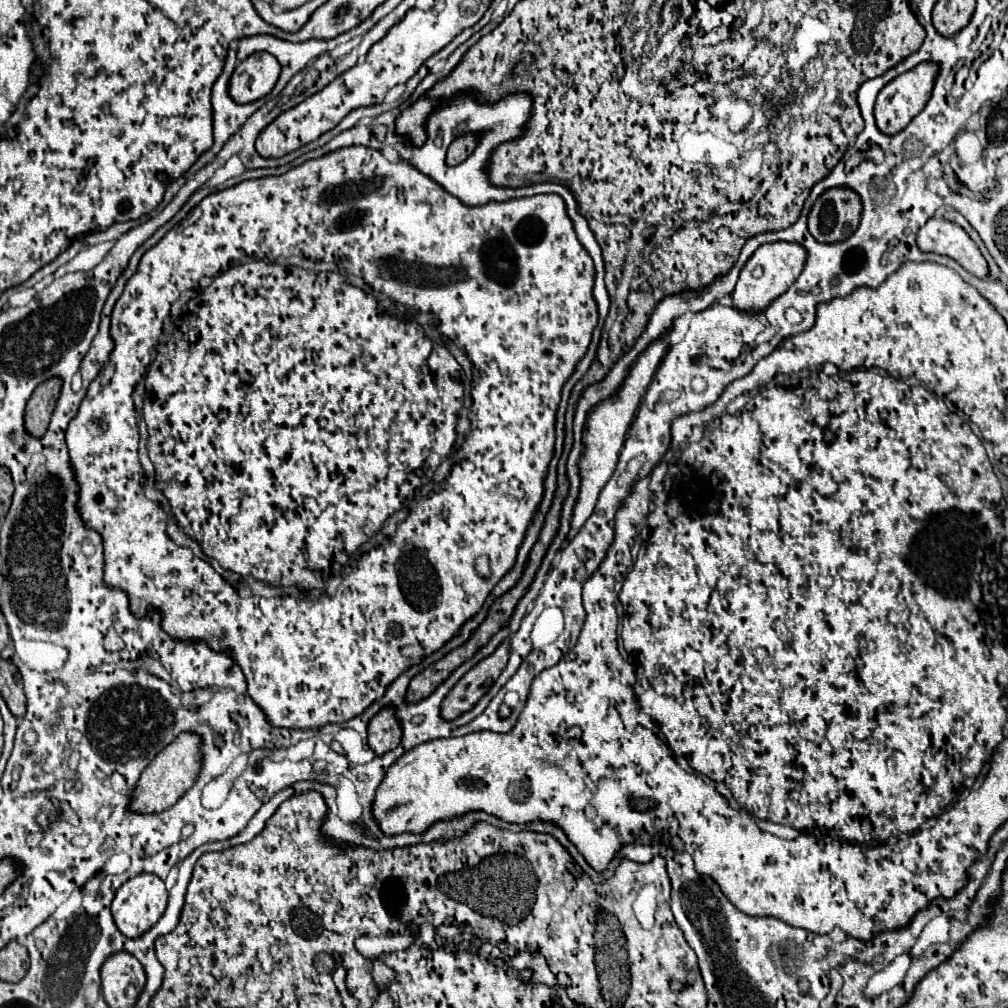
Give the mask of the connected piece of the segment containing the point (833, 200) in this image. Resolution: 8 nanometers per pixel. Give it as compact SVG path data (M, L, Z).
M848 188L826 190L808 214L808 232L822 244L844 242L858 228L860 196Z

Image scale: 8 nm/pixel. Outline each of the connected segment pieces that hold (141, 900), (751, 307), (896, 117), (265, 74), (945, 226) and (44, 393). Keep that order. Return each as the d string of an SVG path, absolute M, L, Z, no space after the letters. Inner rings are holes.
M138 874L118 888L118 892L112 900L112 916L114 916L118 930L124 936L138 938L148 928L152 928L156 924L156 920L160 920L160 916L166 910L166 902L168 902L168 892L164 888L164 882L154 874Z
M792 242L762 244L740 272L738 284L732 292L734 308L740 308L740 312L760 312L760 310L768 308L768 304L772 304L772 300L776 300L776 296L784 294L796 282L796 278L800 276L802 268L804 268L804 260L806 260L806 250L800 244L792 244ZM756 266L760 266L764 270L764 274L760 278L752 276L752 270Z
M926 62L926 64L920 64L920 66L900 74L898 78L894 78L890 84L886 84L880 90L880 94L876 98L876 106L874 106L874 118L876 118L876 126L880 128L880 132L884 132L886 136L894 136L908 126L908 122L924 108L926 100L930 98L936 74L938 74L936 64Z
M266 52L252 54L234 70L230 78L230 96L238 104L264 98L272 92L280 73L281 66L274 56Z
M930 218L916 234L916 244L922 252L934 252L954 258L970 274L984 278L988 274L988 264L980 254L972 238L954 222L944 218Z
M50 378L32 392L26 404L26 412L24 412L24 426L34 438L44 436L44 432L48 430L50 416L60 396L60 388L62 388L60 378Z

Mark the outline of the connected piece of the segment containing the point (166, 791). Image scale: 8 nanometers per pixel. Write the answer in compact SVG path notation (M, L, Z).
M180 734L172 744L168 744L154 760L152 764L142 772L134 792L132 792L132 812L164 812L170 806L178 802L178 798L196 782L198 770L200 770L200 738L196 734Z

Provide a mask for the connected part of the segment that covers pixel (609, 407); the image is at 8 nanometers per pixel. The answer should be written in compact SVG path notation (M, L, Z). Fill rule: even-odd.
M666 336L660 340L660 342L654 342L644 354L638 356L636 364L630 368L630 374L618 394L618 398L614 400L606 400L602 404L598 404L590 414L588 414L588 420L586 420L586 432L584 432L584 456L580 460L580 472L582 472L582 488L580 488L580 498L578 498L578 504L574 506L574 516L572 516L572 530L568 534L568 538L572 538L580 526L588 520L588 516L594 512L594 504L598 500L598 494L600 490L604 488L604 484L610 480L610 476L614 474L614 468L618 464L618 456L622 452L622 446L624 446L624 440L626 440L626 432L636 416L636 410L648 390L648 384L652 382L652 376L662 360L666 352Z

